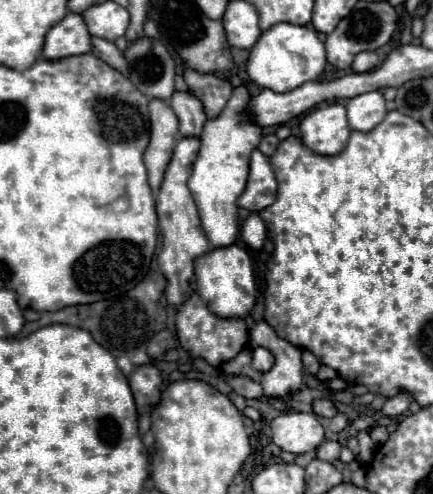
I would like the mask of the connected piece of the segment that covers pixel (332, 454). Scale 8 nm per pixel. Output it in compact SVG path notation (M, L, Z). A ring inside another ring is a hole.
M323 442L317 452L315 452L315 458L319 460L325 460L325 462L333 462L339 458L339 452L341 452L341 446L337 442Z

